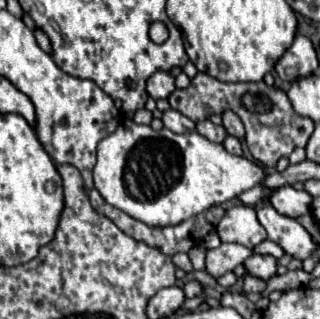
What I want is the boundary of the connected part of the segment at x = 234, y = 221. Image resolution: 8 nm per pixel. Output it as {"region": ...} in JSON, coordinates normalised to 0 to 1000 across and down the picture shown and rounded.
{"region":[[[781,646],[719,652],[681,702],[681,740],[694,759],[738,759],[769,777],[794,777],[831,752],[831,727],[800,690],[800,658]]]}

